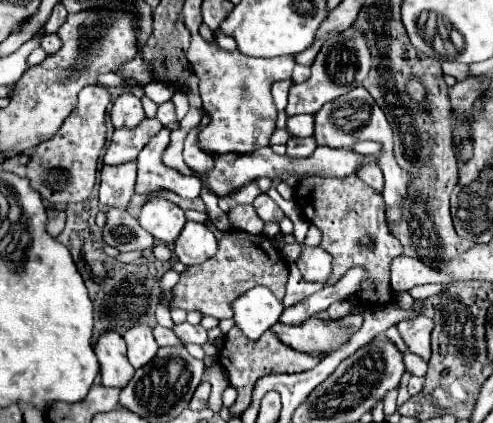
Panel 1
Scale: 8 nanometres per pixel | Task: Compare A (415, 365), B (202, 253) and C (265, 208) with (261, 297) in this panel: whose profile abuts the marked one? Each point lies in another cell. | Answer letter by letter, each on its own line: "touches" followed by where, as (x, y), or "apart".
A: apart
B: apart
C: apart

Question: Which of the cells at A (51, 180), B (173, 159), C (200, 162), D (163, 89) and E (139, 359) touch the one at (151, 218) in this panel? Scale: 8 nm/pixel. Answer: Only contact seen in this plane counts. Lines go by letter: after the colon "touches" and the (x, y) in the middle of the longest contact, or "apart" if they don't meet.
A: apart
B: apart
C: apart
D: apart
E: apart

